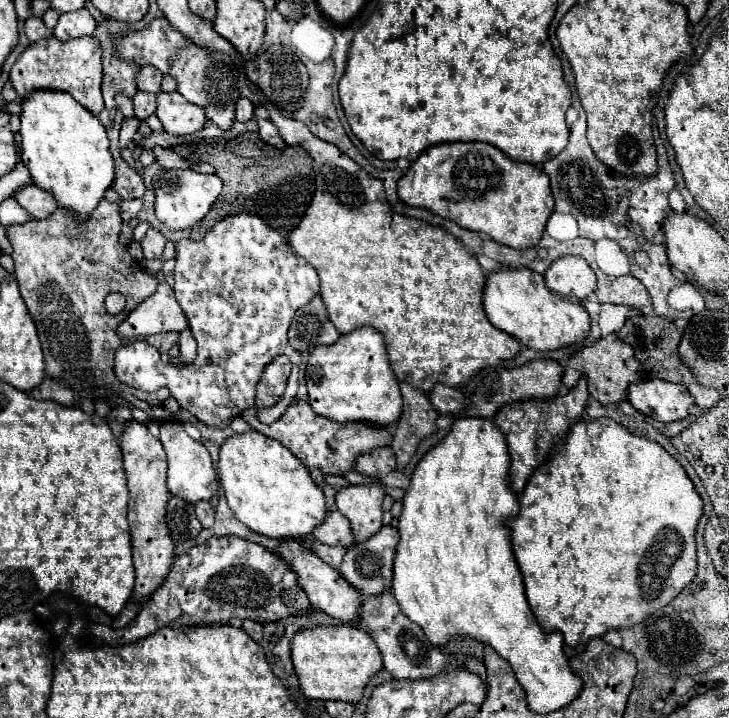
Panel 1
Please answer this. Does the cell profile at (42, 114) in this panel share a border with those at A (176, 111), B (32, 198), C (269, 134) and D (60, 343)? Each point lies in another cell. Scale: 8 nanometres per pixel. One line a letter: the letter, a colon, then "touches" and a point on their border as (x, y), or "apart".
A: apart
B: touches (47, 191)
C: apart
D: touches (78, 214)

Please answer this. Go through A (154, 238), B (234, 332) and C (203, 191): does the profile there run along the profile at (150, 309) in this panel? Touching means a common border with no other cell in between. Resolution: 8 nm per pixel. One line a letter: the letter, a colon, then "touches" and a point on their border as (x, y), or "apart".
A: apart
B: touches (181, 307)
C: apart

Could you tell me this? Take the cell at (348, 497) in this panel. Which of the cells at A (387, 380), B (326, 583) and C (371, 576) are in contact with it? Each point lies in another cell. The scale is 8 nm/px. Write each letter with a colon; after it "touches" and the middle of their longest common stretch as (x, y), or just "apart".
A: apart
B: apart
C: touches (369, 537)

